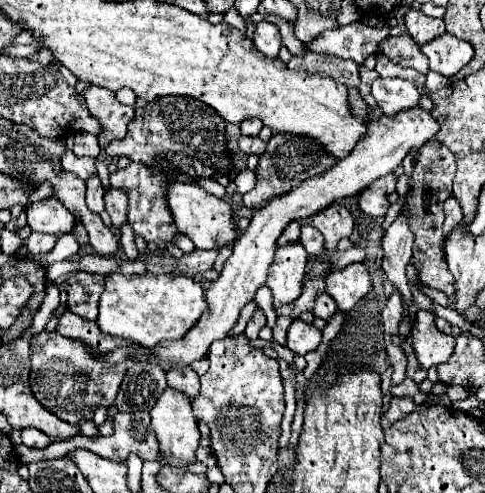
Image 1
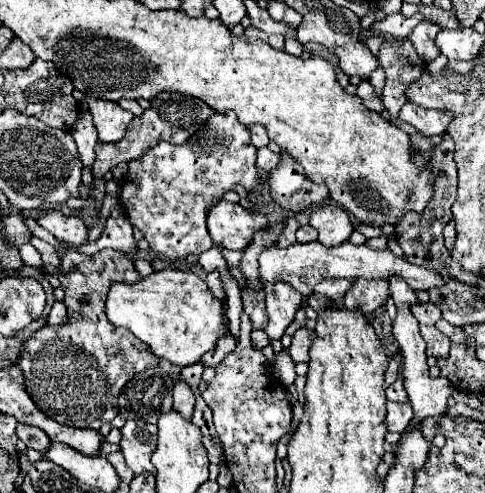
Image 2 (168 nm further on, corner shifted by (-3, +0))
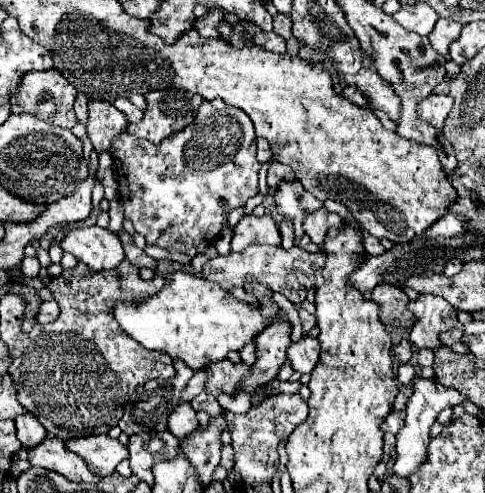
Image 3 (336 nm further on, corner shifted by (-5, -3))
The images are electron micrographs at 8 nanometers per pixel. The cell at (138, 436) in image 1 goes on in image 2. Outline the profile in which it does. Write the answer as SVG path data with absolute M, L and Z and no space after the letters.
M127 421L121 429L121 453L133 473L153 473L151 455L157 447L157 425L145 421Z

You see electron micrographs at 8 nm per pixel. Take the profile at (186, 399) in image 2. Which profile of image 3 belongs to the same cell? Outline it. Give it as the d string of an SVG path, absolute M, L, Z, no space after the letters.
M181 402L169 416L169 430L177 436L177 438L183 438L191 432L195 432L195 428L199 426L197 422L197 414L195 410L191 408L189 402Z

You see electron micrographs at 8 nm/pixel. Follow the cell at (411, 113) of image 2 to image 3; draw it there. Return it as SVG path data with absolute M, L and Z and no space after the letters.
M431 94L429 98L425 98L419 106L417 106L417 112L423 120L427 120L431 126L435 128L443 128L443 122L445 118L449 116L451 112L451 106L453 106L453 100L451 96L435 96Z

